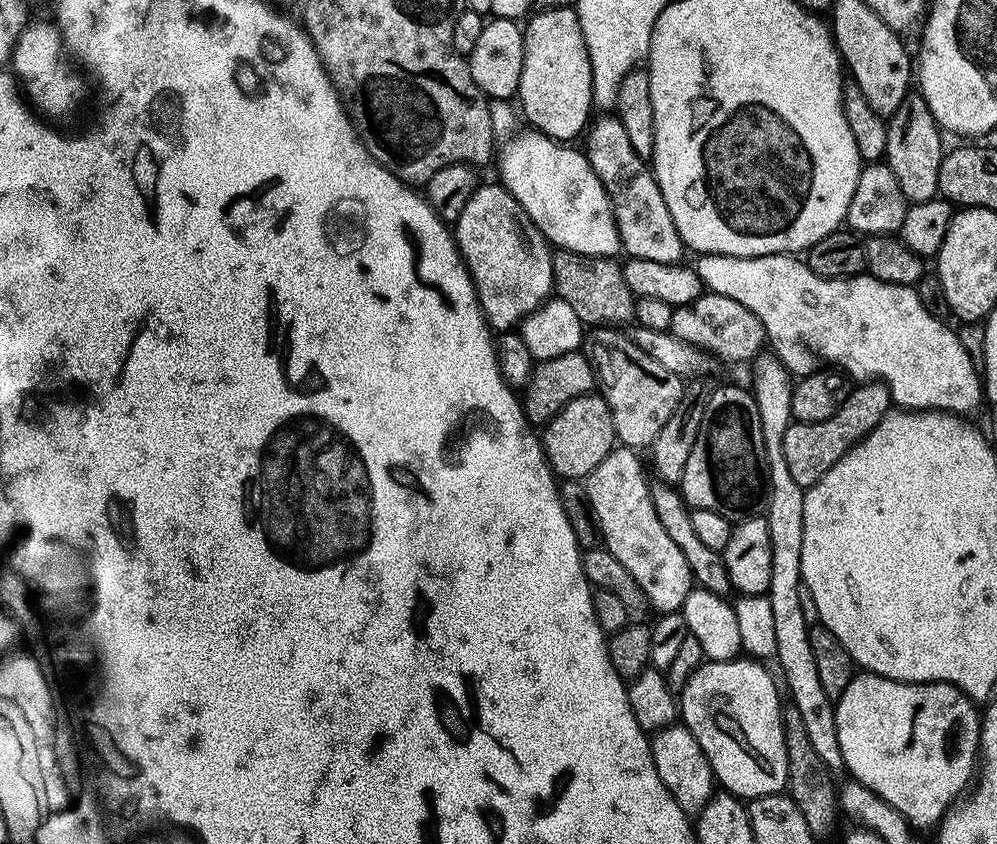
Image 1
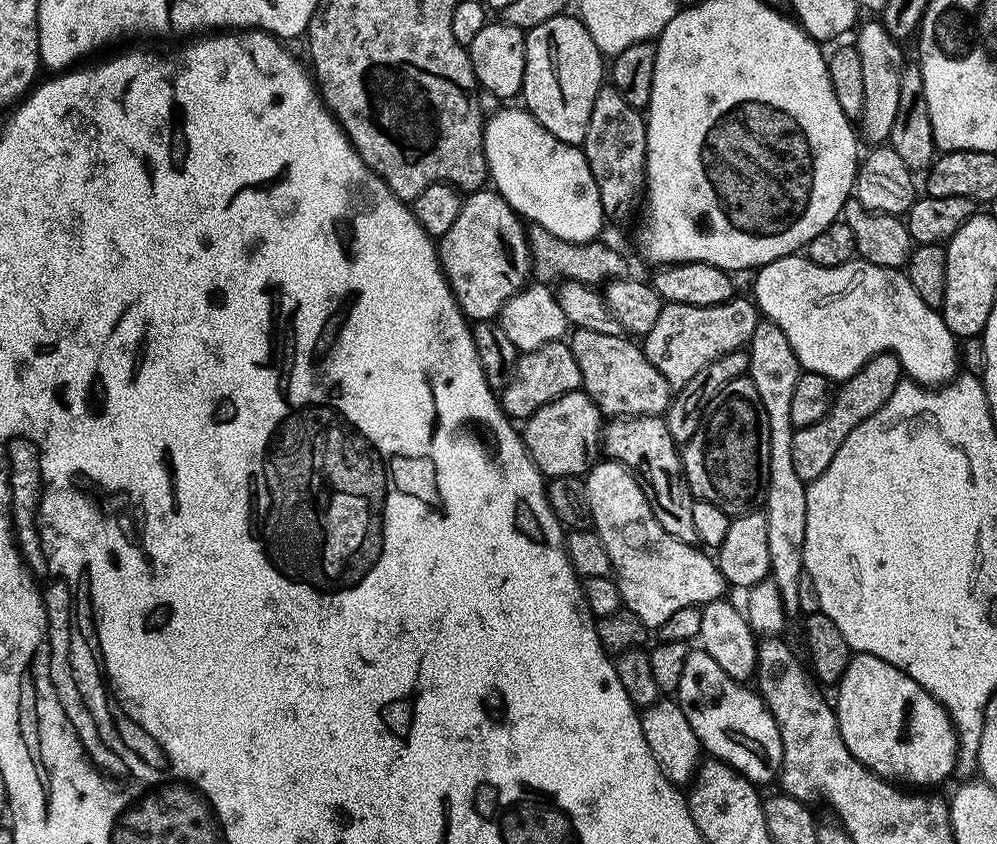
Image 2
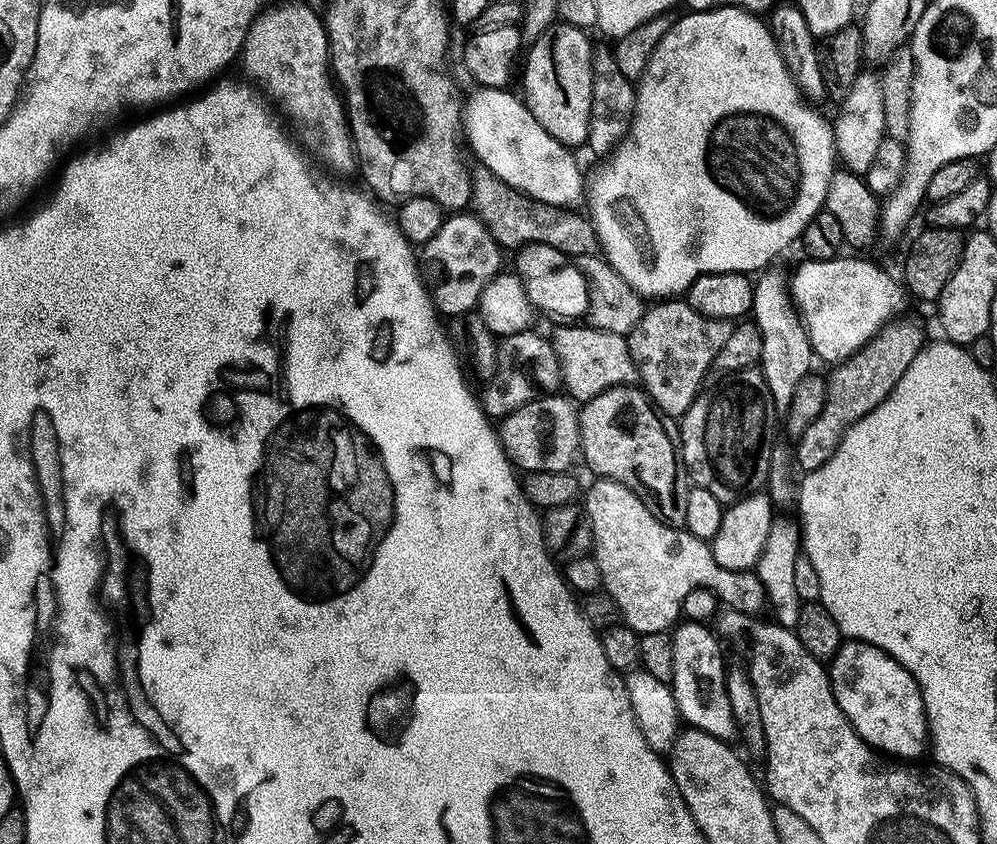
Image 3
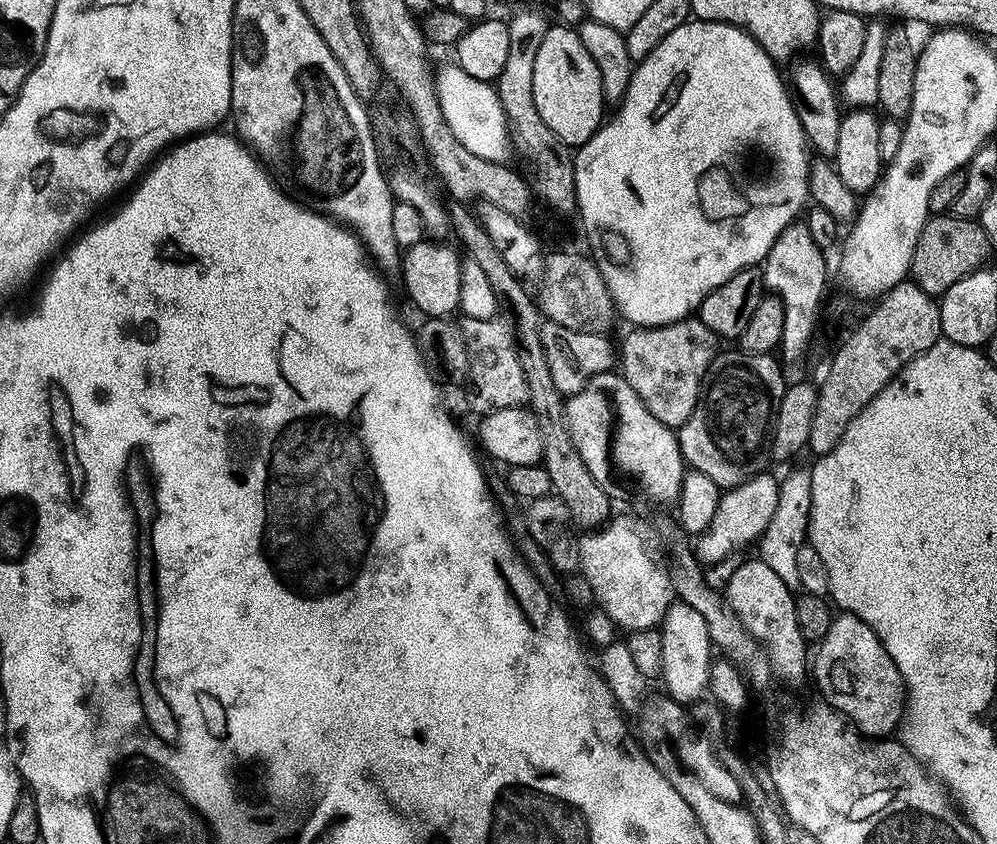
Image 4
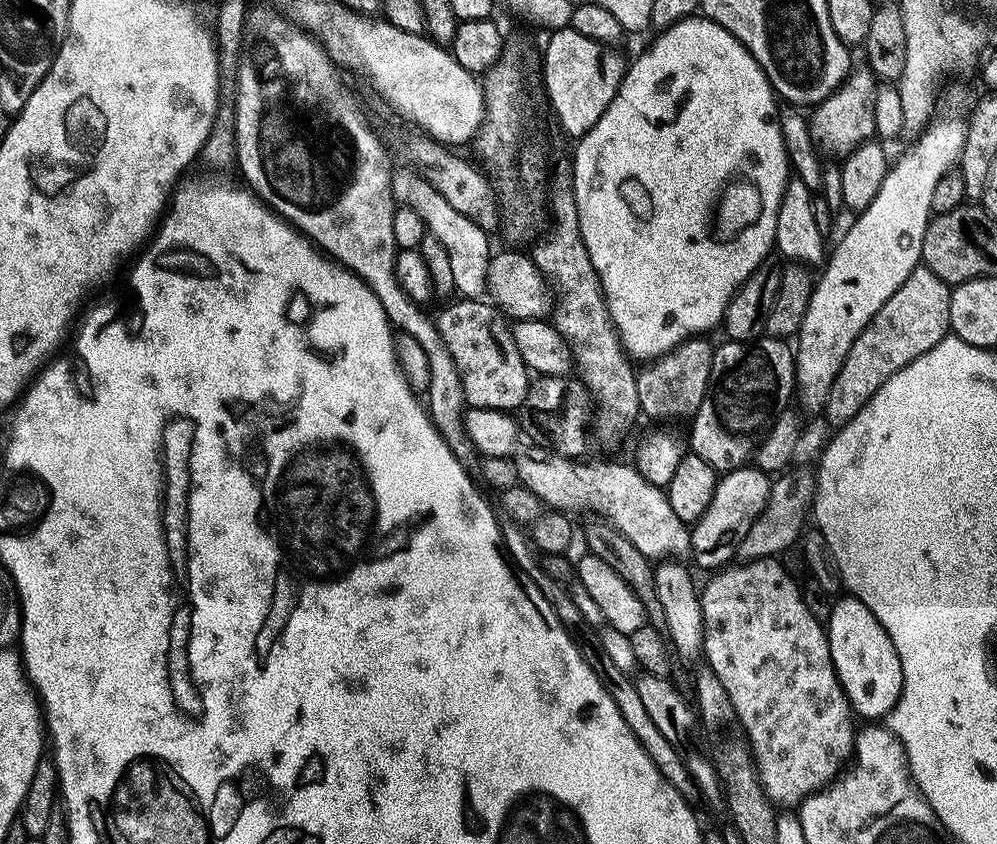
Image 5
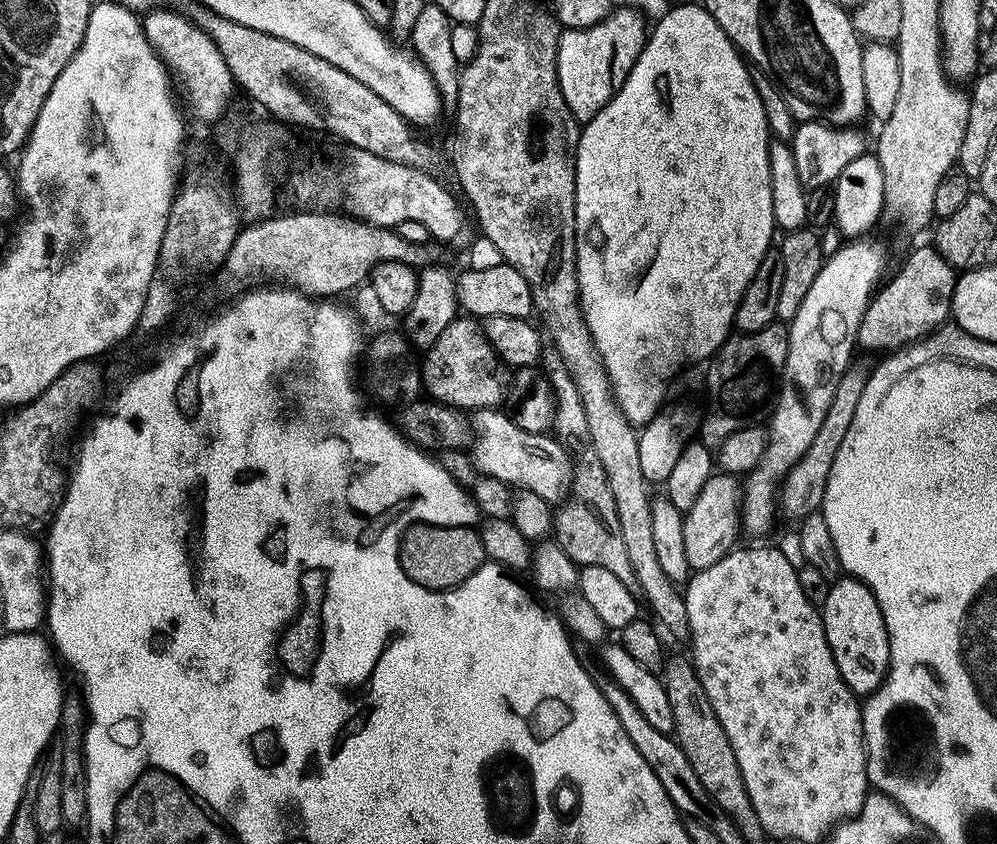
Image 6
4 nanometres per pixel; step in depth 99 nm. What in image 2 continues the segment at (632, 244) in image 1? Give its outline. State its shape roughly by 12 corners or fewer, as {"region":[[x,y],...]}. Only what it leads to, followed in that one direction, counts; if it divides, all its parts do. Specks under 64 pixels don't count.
{"region":[[611,86],[582,151],[605,217],[624,220],[646,188],[646,120]]}

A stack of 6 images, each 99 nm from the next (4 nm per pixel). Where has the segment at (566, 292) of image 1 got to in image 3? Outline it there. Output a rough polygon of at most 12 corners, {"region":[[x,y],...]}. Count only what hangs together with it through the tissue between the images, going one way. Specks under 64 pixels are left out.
{"region":[[473,171],[471,209],[503,249],[595,255],[591,219]]}

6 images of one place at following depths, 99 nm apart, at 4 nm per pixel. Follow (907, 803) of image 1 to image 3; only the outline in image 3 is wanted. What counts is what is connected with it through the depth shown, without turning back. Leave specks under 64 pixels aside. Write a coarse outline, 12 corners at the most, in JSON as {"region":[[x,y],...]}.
{"region":[[845,639],[832,693],[871,748],[925,755],[920,686],[881,648]]}

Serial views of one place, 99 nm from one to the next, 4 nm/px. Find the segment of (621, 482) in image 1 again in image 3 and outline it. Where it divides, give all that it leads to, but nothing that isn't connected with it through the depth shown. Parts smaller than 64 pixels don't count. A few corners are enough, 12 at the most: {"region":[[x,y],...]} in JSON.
{"region":[[617,480],[582,496],[603,591],[637,634],[709,588],[756,614],[755,571],[664,524]]}

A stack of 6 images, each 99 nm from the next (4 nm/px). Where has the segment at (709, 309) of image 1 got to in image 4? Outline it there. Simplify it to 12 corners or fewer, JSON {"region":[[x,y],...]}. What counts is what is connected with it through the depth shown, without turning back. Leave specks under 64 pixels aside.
{"region":[[699,318],[633,327],[618,368],[678,430],[694,414],[718,338]]}

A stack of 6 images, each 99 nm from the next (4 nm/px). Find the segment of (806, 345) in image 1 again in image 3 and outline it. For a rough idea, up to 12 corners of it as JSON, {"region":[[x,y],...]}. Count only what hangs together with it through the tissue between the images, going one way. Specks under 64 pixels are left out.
{"region":[[859,255],[809,260],[790,295],[828,366],[904,308],[901,281]]}

